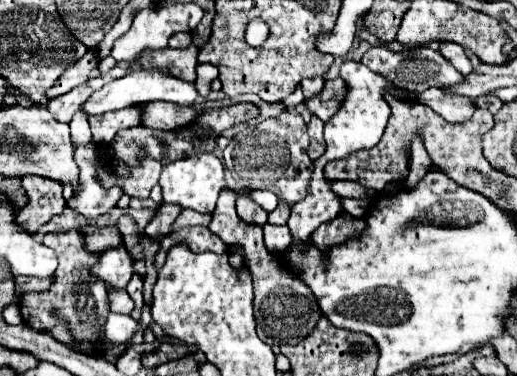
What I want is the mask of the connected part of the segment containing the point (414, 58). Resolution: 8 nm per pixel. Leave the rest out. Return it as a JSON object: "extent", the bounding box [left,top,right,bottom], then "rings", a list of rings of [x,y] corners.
{"extent":[361,45,465,91],"rings":[[[385,45],[383,47],[371,47],[363,59],[361,59],[371,71],[385,75],[387,79],[391,79],[397,87],[401,89],[409,89],[411,85],[417,87],[417,91],[425,91],[429,87],[449,87],[449,85],[459,85],[465,81],[465,77],[455,71],[455,67],[451,67],[451,63],[447,63],[447,59],[443,59],[443,55],[439,51],[433,51],[431,47],[419,47],[419,51],[401,51],[401,53],[393,53],[389,51]]]}

